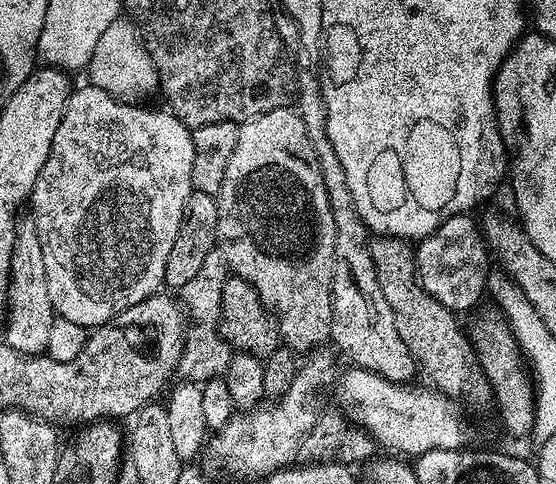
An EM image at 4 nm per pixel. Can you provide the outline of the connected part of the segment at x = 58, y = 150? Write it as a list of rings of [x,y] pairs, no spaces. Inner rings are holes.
[[[84,85],[70,90],[69,100],[63,109],[59,129],[55,129],[55,141],[51,141],[51,153],[33,186],[31,217],[43,251],[43,266],[47,269],[47,297],[51,295],[143,295],[149,299],[165,282],[164,270],[171,247],[179,234],[187,197],[194,191],[191,181],[191,165],[195,162],[193,132],[183,121],[174,117],[172,111],[151,111],[149,108],[136,107],[133,101],[122,101],[92,85]]]

